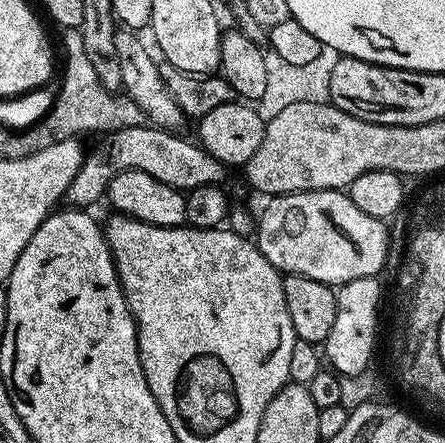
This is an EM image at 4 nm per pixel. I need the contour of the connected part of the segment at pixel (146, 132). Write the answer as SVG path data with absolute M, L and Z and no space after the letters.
M144 123L140 126L128 126L122 130L107 132L96 147L85 154L82 165L76 173L76 177L72 179L64 196L65 204L72 209L90 209L92 205L99 200L102 201L106 194L106 189L112 181L112 177L118 176L122 172L138 171L148 173L158 181L163 181L166 185L171 185L178 191L188 193L197 187L206 185L213 186L214 184L223 184L223 180L228 174L228 169L225 164L217 162L211 154L193 140L188 141L182 137L181 134L166 131L160 127L155 127L151 124Z

